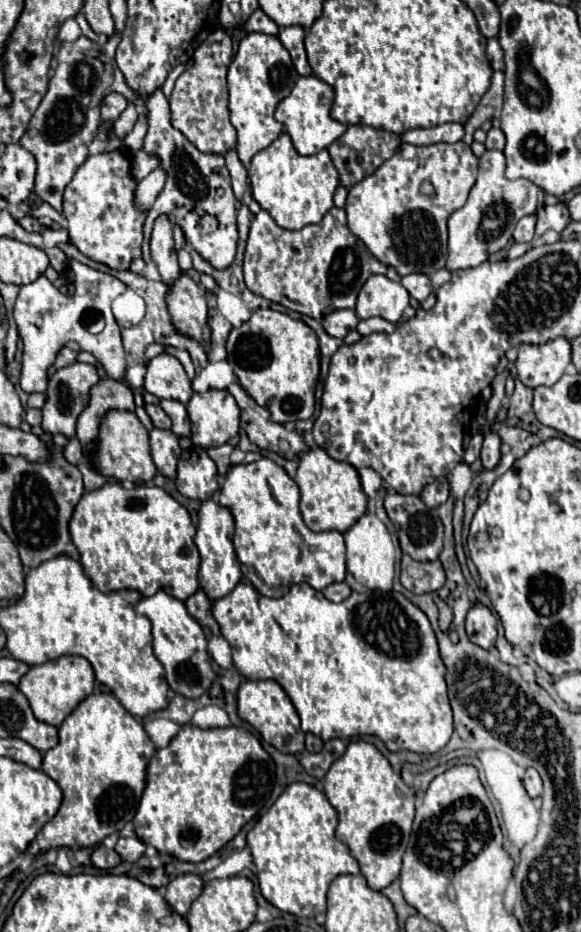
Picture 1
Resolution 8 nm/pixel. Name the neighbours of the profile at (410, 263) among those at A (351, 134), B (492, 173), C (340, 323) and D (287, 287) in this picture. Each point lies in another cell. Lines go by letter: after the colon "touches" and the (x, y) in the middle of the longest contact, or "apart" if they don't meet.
A: touches (377, 167)
B: touches (459, 208)
C: apart
D: touches (362, 241)

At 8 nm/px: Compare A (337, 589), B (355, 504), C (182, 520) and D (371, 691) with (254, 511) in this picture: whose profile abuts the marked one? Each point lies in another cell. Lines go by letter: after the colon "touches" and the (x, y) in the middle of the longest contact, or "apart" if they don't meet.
A: touches (331, 583)
B: touches (302, 516)
C: apart
D: touches (285, 593)

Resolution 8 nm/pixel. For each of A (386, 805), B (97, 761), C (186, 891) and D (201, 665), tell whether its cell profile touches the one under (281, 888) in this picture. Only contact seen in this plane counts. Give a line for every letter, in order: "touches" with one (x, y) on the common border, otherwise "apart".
A: touches (336, 828)
B: apart
C: apart
D: apart

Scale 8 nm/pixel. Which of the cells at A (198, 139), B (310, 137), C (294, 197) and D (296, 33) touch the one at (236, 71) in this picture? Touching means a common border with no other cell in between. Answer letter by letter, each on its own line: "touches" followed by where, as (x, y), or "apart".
A: touches (227, 100)
B: touches (279, 102)
C: touches (263, 148)
D: touches (289, 55)

